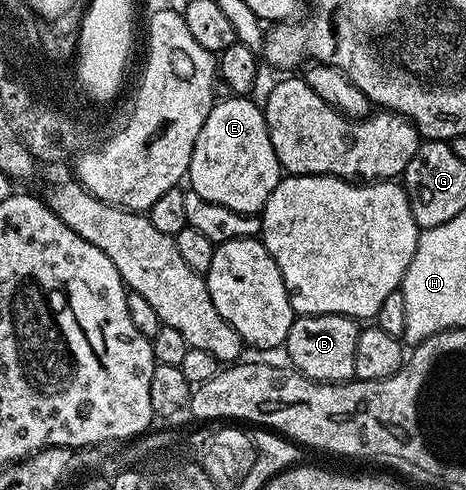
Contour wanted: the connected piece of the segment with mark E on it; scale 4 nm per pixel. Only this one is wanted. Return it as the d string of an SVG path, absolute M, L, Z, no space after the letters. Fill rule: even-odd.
M243 94L226 98L228 100L220 99L213 104L201 126L201 134L197 134L189 169L189 188L201 194L201 198L209 198L209 202L229 206L229 210L259 214L280 182L279 159L269 138L262 107Z

